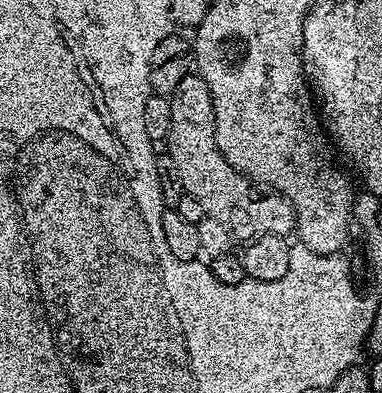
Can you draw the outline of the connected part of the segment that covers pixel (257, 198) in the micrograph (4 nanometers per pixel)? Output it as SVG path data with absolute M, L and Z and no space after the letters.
M190 73L179 81L179 89L171 96L171 129L167 153L179 165L179 177L186 195L195 197L207 215L223 221L234 240L248 241L260 235L294 234L297 222L291 204L272 189L258 189L246 175L241 175L219 153L215 141L215 109L207 81Z

